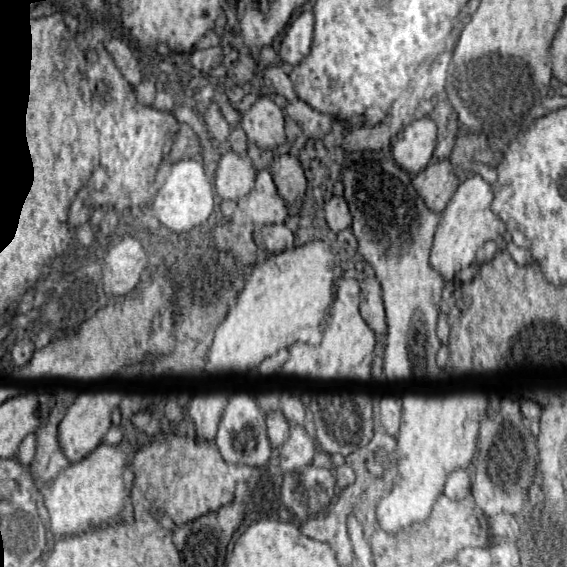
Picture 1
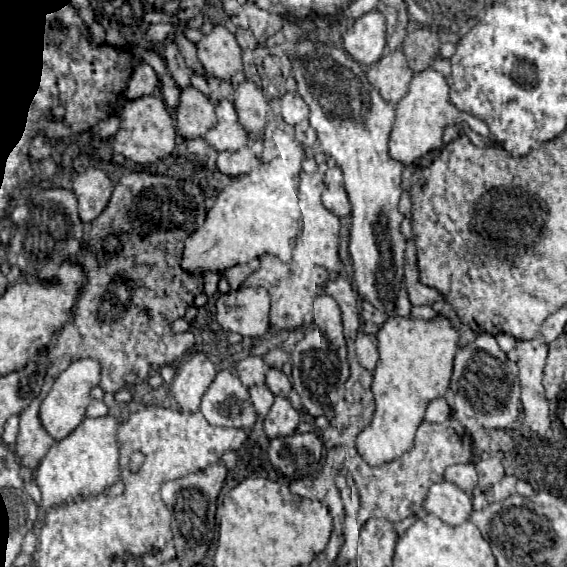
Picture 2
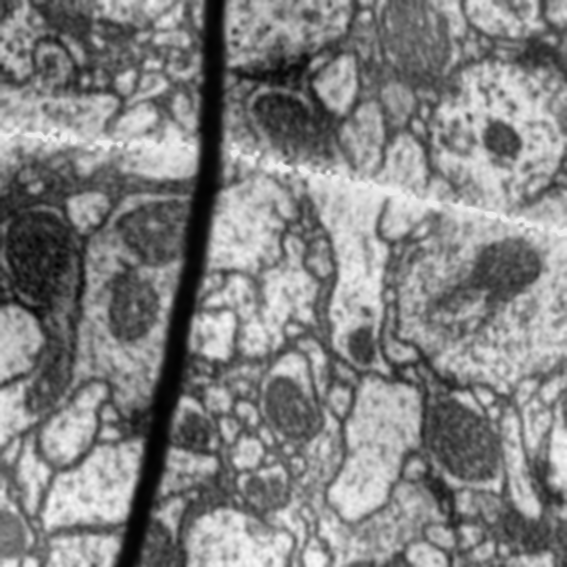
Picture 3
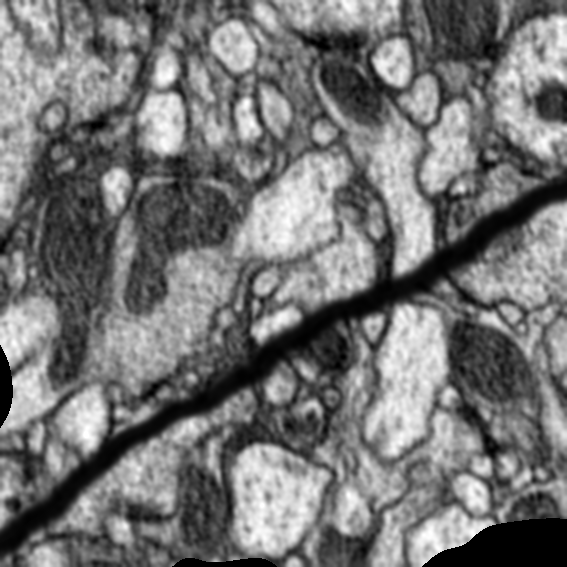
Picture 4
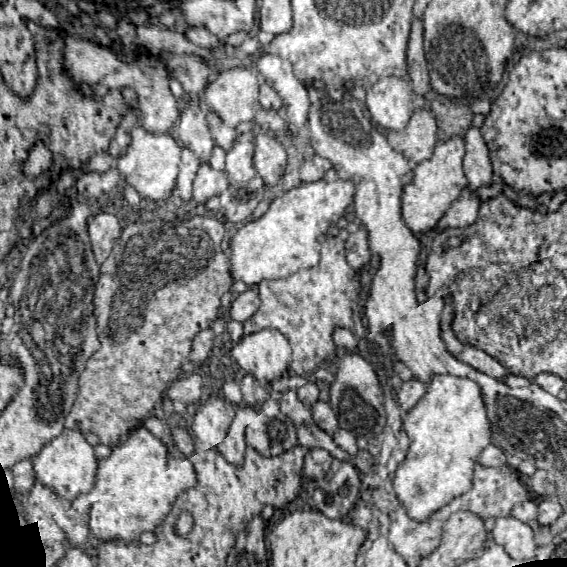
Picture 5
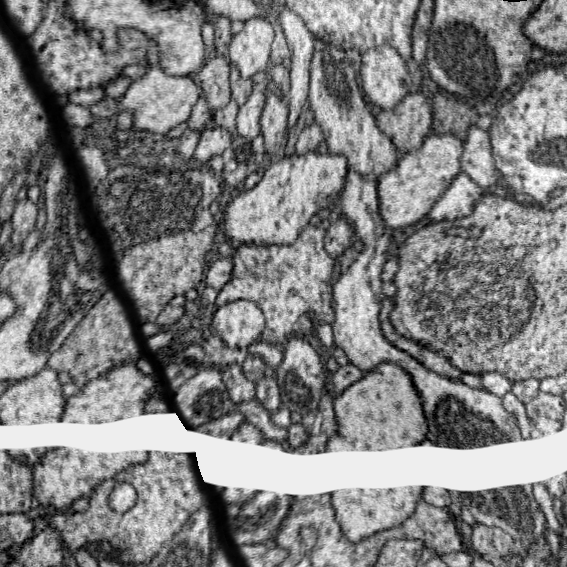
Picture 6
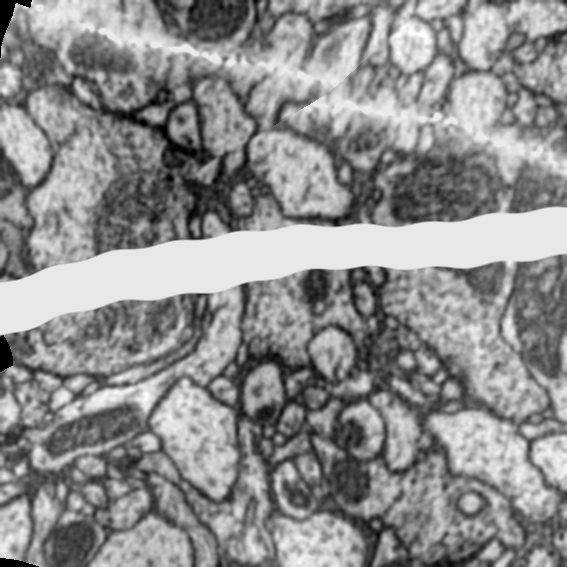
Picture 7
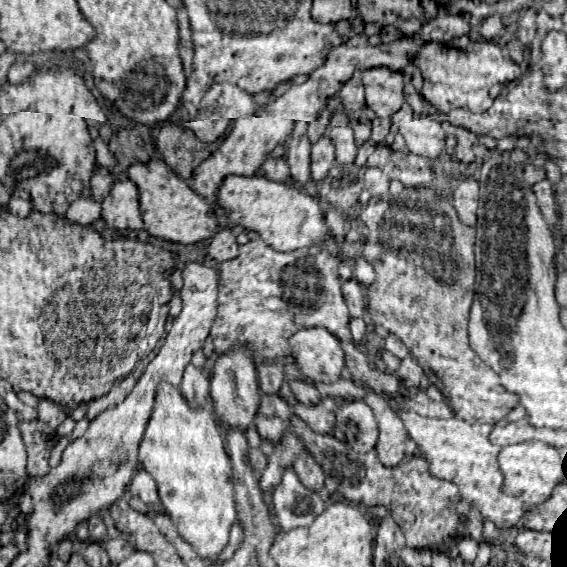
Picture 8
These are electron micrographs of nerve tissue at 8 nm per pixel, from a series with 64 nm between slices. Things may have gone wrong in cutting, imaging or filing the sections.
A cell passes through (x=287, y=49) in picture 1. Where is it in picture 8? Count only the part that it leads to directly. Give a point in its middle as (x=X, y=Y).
(x=331, y=0)

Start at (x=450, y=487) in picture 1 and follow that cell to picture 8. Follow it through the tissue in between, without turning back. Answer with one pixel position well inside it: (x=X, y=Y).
(x=141, y=486)

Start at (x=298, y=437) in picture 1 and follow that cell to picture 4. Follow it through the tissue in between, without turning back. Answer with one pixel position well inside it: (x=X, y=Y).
(x=279, y=391)

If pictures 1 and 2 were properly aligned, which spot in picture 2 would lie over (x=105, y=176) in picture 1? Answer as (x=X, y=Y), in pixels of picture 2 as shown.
(x=65, y=111)

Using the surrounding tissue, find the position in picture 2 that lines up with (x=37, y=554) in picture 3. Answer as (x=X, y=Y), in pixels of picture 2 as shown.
(x=38, y=527)

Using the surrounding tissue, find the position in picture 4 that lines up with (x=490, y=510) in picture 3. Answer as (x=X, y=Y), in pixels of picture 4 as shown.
(x=521, y=432)

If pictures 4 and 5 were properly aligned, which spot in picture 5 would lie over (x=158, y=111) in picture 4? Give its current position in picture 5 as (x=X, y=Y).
(x=148, y=157)

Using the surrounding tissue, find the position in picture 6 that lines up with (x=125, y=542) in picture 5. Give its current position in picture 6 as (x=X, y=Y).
(x=64, y=507)

